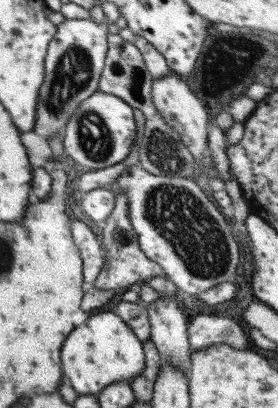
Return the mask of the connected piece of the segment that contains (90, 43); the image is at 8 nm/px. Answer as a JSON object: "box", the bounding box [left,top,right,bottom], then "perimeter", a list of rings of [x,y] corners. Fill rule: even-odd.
{"box":[35,17,108,138],"perimeter":[[[88,17],[81,19],[63,19],[59,25],[55,25],[55,33],[47,44],[44,60],[43,86],[39,90],[39,104],[37,104],[37,114],[35,114],[35,132],[45,138],[57,128],[63,128],[67,122],[67,114],[71,114],[81,100],[89,97],[89,94],[97,91],[97,82],[104,64],[107,51],[106,37],[108,35],[107,27],[103,24],[95,23]]]}

